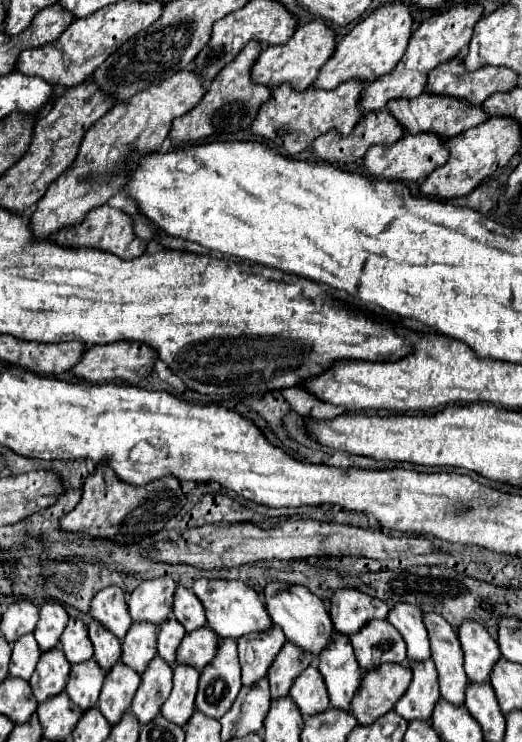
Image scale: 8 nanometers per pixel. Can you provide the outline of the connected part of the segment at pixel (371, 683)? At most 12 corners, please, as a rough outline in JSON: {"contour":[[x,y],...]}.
{"contour":[[408,664],[362,678],[350,712],[368,726],[394,708],[412,680]]}

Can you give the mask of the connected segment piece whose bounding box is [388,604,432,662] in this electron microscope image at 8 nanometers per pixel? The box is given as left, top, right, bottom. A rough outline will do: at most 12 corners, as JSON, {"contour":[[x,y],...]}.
{"contour":[[398,604],[388,622],[402,634],[408,662],[432,656],[418,606]]}

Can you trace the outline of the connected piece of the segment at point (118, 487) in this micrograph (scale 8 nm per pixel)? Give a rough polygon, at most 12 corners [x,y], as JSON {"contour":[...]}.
{"contour":[[98,464],[60,530],[130,546],[158,534],[186,496],[172,476],[120,482]]}

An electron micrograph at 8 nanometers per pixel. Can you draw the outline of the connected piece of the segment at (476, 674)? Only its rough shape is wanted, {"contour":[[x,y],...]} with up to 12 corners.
{"contour":[[458,628],[472,684],[490,680],[500,648],[486,628]]}

